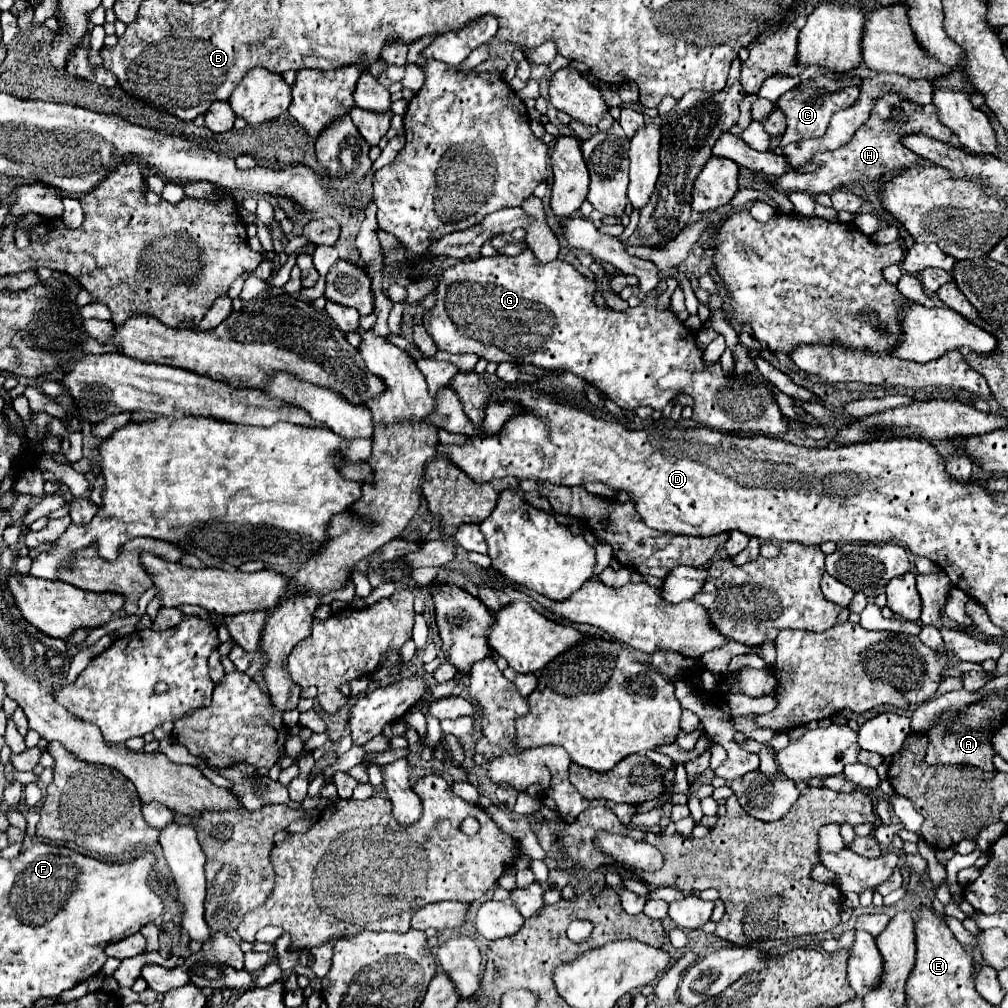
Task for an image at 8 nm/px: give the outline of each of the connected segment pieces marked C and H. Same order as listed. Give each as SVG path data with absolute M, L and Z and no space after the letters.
M844 87L842 91L826 91L826 89L806 89L806 91L796 91L790 89L784 95L778 97L778 101L774 103L774 109L780 109L786 117L786 133L782 137L782 147L800 139L814 139L814 137L822 137L826 133L828 121L830 117L840 111L846 109L848 105L852 105L852 101L856 101L858 97L858 87Z
M896 93L884 95L876 100L870 119L854 133L854 137L846 145L842 145L832 153L816 153L816 157L812 159L816 161L816 165L820 165L816 173L786 173L784 177L778 177L774 181L774 187L782 191L804 191L810 195L818 195L818 193L832 193L840 189L838 185L850 185L850 189L860 189L866 181L876 183L880 177L898 173L898 169L908 169L922 161L900 143L904 133L924 133L944 143L948 143L952 137L952 131L940 125L933 104L923 107L908 105L908 101Z

